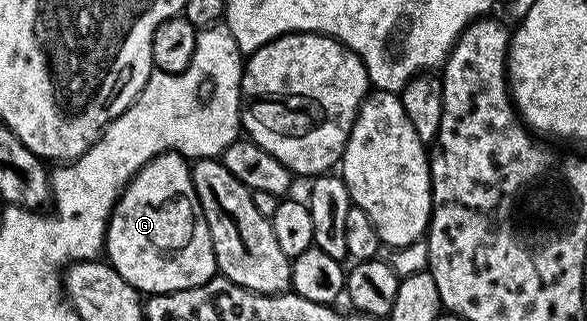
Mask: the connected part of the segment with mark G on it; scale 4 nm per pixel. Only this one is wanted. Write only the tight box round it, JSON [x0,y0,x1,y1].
[103,153,218,295]

